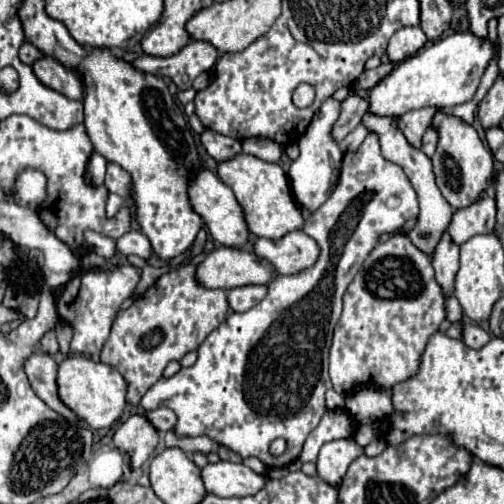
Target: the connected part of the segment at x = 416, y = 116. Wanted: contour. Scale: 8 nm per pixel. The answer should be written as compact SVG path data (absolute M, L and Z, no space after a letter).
M425 107L425 109L417 109L417 111L409 111L409 113L401 115L399 117L399 131L407 137L407 141L411 145L421 149L423 133L431 125L431 117L435 117L437 111L439 111L437 107Z

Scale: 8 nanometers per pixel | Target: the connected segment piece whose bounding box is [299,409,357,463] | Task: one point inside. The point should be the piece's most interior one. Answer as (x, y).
(337, 424)

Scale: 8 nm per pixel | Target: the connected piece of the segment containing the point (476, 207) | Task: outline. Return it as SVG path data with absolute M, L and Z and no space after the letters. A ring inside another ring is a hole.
M483 193L481 199L465 209L459 209L453 213L453 221L447 229L451 235L451 241L457 245L463 245L463 241L469 241L477 233L493 233L495 231L495 197Z

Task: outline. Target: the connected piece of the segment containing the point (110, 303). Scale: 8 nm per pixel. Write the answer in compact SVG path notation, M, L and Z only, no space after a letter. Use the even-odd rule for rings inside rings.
M121 265L111 273L105 271L79 271L59 293L57 293L57 311L59 317L73 327L73 341L71 351L89 355L93 361L99 361L99 353L103 343L109 337L113 317L119 305L129 299L135 285L139 283L139 271L133 265Z

